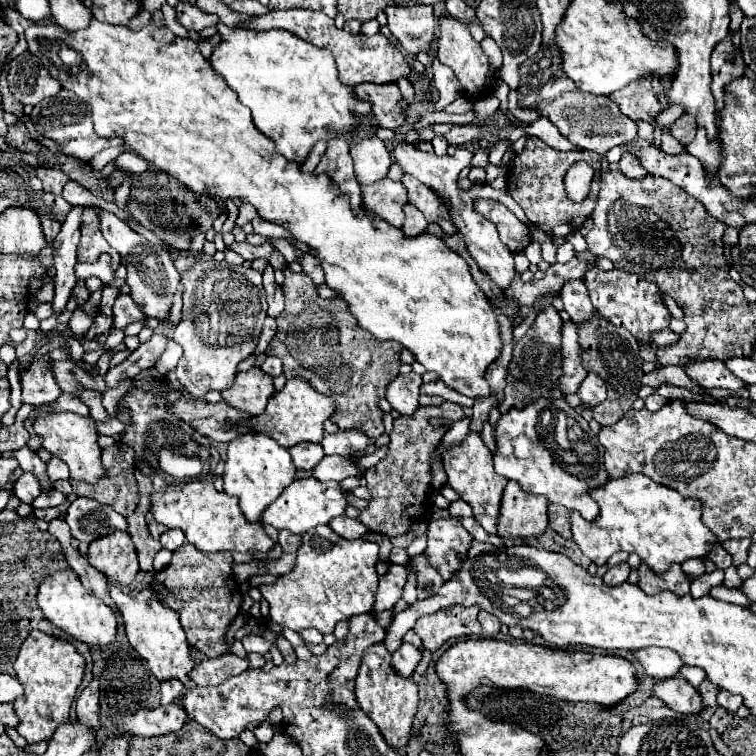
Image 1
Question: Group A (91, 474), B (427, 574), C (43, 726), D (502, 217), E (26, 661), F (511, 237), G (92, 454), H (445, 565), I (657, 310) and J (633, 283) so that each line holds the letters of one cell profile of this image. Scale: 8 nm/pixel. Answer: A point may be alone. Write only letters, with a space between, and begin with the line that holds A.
A G
B
C E
D F
H
I J

